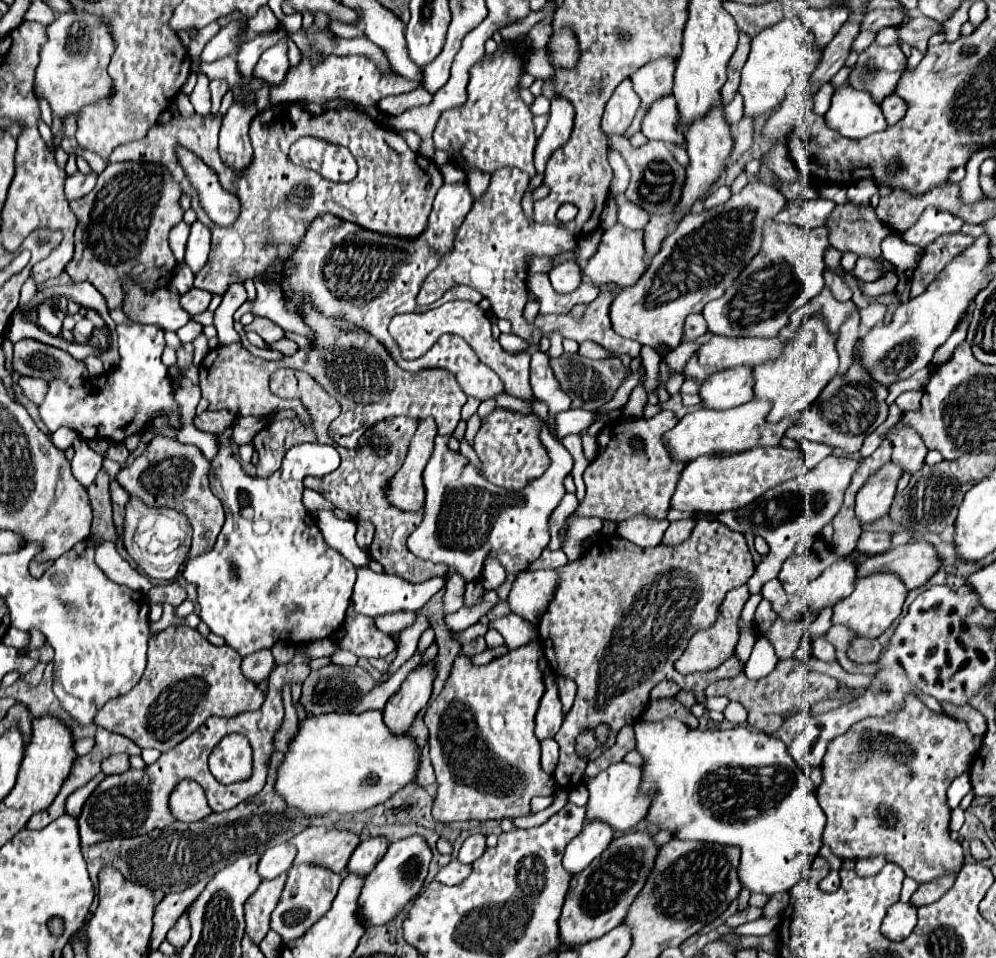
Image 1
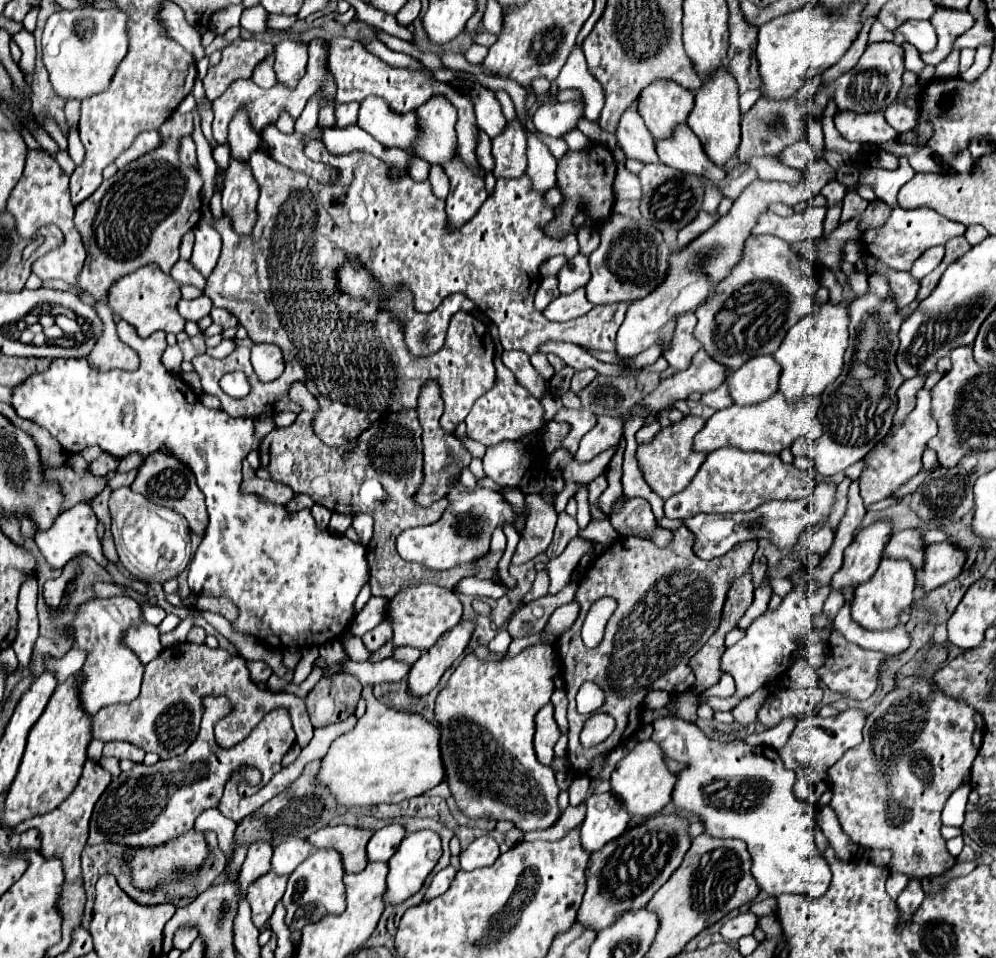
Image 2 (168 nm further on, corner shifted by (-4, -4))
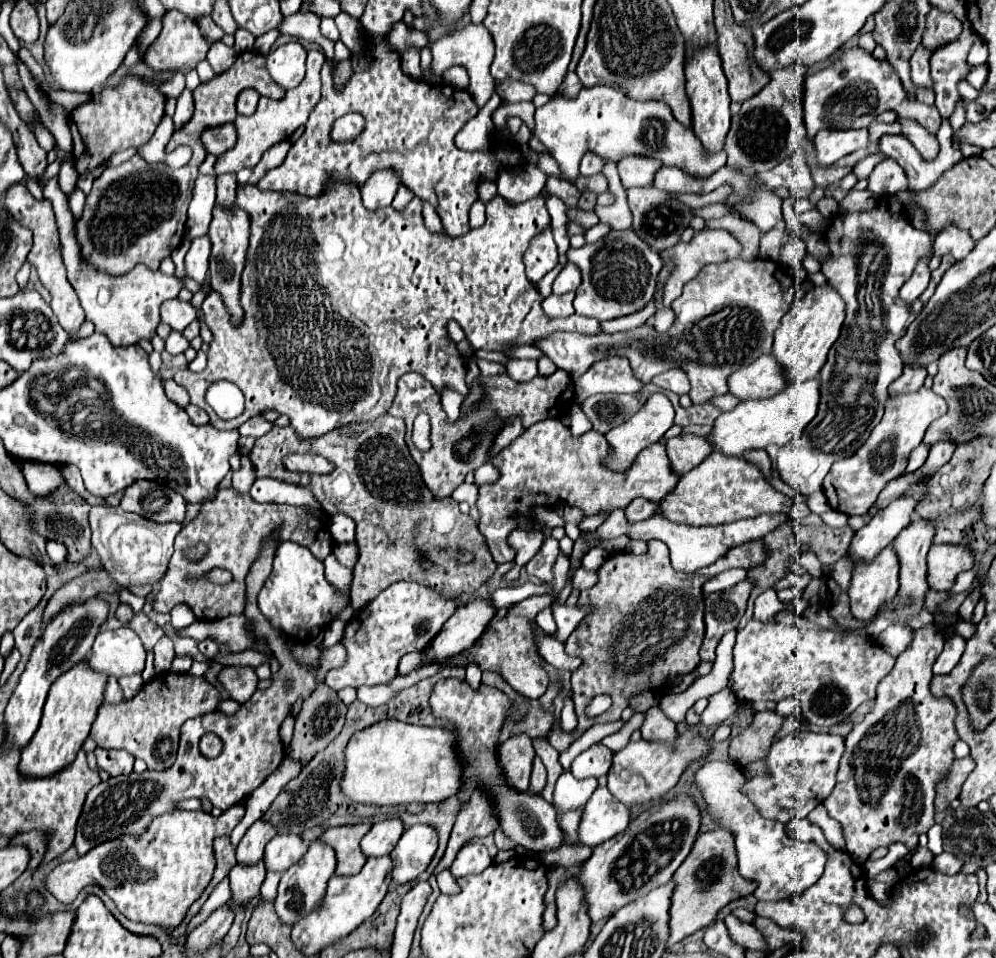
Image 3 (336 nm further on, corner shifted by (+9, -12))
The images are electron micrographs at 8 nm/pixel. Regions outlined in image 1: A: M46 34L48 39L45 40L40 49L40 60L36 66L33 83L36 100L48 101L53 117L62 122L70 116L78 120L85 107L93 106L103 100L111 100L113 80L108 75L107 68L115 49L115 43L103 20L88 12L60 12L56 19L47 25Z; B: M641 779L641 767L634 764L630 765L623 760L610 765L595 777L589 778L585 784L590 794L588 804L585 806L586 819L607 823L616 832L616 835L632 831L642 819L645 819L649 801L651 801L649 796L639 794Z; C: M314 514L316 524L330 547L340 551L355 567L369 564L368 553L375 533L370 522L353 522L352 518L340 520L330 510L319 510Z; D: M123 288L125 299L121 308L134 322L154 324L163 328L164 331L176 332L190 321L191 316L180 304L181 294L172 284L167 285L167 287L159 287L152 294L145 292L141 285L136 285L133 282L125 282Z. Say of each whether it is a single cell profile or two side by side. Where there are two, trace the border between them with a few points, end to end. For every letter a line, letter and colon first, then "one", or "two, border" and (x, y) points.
A: one
B: one
C: two, border (357, 522), (354, 540), (367, 554)
D: one

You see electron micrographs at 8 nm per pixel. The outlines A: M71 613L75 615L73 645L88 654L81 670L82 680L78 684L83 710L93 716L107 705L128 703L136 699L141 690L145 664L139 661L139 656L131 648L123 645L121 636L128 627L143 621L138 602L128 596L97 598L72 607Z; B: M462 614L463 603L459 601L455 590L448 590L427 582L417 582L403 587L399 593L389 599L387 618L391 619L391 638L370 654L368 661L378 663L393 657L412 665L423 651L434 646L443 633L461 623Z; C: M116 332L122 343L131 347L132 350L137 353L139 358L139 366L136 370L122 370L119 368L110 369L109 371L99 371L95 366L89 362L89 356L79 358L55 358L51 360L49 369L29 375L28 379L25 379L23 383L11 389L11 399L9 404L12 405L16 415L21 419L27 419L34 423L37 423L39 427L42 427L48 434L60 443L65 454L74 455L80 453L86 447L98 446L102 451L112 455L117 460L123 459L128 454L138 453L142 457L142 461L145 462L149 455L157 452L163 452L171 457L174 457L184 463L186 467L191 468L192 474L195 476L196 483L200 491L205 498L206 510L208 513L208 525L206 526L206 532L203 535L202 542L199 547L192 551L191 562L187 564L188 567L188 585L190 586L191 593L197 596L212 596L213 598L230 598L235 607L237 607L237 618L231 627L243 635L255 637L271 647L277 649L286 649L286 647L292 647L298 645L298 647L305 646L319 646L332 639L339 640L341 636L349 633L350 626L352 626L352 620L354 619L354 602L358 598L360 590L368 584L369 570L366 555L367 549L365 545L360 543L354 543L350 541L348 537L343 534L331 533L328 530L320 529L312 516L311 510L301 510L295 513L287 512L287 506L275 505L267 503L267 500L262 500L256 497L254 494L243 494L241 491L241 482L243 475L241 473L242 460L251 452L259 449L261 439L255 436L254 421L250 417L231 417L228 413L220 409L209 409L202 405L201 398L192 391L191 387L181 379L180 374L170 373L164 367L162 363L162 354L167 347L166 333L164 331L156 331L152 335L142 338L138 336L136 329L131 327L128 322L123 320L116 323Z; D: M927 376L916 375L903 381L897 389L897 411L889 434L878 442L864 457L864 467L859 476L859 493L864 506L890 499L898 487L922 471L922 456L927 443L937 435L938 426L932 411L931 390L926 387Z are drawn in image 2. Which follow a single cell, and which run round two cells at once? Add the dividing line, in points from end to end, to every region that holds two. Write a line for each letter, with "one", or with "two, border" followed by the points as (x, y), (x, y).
A: one
B: two, border (422, 652), (412, 646), (400, 645), (393, 652), (393, 656)
C: one
D: two, border (925, 387), (923, 386), (916, 392), (914, 405), (905, 417), (899, 423), (893, 424)

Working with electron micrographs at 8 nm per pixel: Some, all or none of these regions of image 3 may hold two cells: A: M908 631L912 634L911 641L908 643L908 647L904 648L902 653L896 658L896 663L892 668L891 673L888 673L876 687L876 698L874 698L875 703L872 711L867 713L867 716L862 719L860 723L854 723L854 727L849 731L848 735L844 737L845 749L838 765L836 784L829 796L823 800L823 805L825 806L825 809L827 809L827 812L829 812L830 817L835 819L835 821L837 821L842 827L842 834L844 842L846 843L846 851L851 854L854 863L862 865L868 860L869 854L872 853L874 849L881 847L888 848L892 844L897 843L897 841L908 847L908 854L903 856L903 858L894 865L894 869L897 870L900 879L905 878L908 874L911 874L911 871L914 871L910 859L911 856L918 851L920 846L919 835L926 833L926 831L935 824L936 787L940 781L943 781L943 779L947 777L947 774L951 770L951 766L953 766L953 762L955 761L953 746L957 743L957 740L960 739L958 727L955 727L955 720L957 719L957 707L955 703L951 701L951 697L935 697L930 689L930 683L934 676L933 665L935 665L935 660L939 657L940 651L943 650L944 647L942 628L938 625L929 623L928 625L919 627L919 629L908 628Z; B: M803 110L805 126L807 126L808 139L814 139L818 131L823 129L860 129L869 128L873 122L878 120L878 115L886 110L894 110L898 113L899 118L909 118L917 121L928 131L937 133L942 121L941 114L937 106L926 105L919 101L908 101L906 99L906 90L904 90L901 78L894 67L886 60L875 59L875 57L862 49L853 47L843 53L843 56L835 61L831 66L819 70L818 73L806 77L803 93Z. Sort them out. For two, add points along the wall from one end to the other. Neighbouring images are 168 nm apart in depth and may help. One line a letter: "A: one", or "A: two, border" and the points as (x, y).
A: one
B: one

